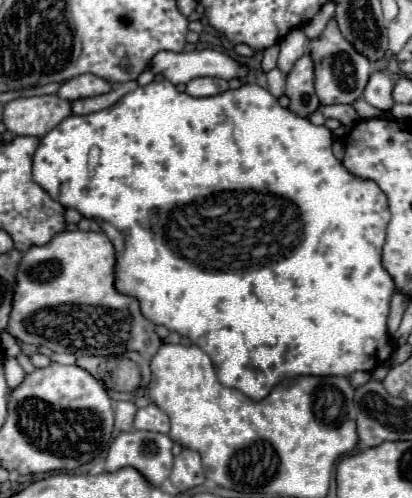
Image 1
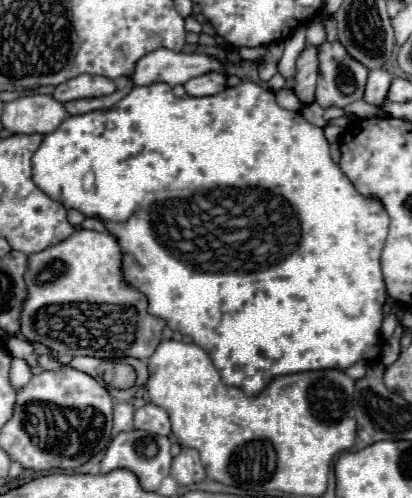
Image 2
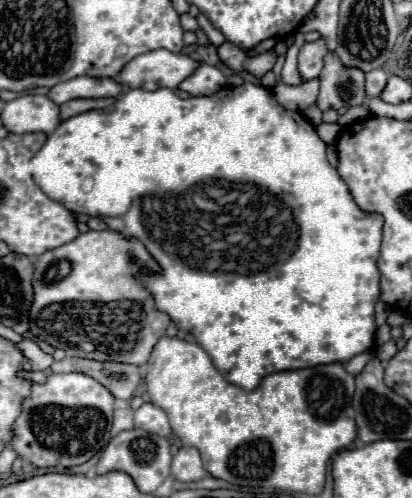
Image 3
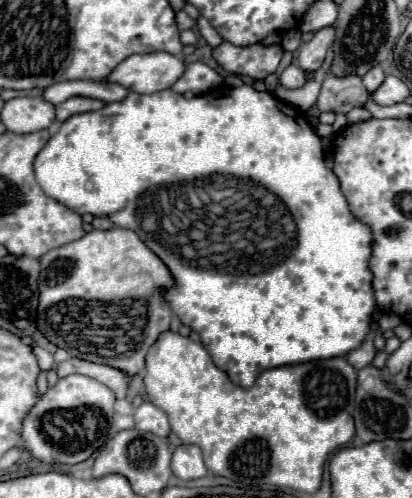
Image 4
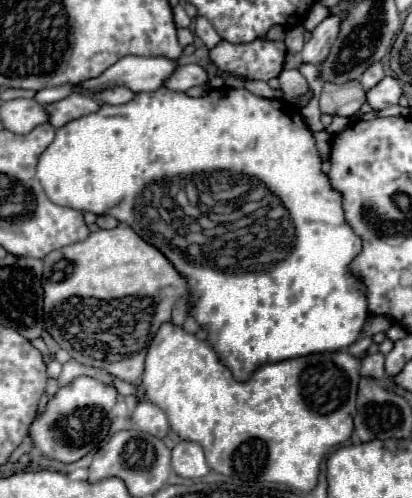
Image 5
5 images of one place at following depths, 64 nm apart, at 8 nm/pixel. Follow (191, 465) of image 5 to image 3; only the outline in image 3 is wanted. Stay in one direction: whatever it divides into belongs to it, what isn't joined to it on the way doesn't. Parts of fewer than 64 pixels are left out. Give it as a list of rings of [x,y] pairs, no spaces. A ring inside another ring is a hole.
[[[180,448],[172,458],[172,476],[180,482],[194,482],[206,476],[206,470],[200,460],[200,452],[196,448]]]

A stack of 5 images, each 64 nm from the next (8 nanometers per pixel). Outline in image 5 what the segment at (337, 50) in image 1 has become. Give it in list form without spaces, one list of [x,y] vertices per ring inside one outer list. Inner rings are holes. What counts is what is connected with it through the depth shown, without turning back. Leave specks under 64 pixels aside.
[[[350,80],[344,84],[324,82],[320,94],[320,110],[324,114],[338,114],[338,116],[352,116],[360,110],[366,102],[366,90],[358,80]]]

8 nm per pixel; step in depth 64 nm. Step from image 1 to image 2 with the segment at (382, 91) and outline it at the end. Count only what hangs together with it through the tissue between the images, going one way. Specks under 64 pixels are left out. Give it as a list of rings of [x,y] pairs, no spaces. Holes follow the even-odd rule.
[[[370,70],[368,76],[368,84],[366,84],[366,92],[364,92],[364,100],[372,106],[382,106],[388,94],[388,88],[392,84],[392,74],[386,70]]]

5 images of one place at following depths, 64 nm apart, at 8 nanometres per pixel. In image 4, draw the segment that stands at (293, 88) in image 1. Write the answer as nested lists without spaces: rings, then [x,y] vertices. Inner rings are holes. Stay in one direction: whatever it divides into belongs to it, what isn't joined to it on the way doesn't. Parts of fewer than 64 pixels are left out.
[[[324,28],[314,34],[310,42],[302,42],[298,48],[298,64],[304,72],[316,72],[326,58],[328,48],[334,42],[334,28]]]

